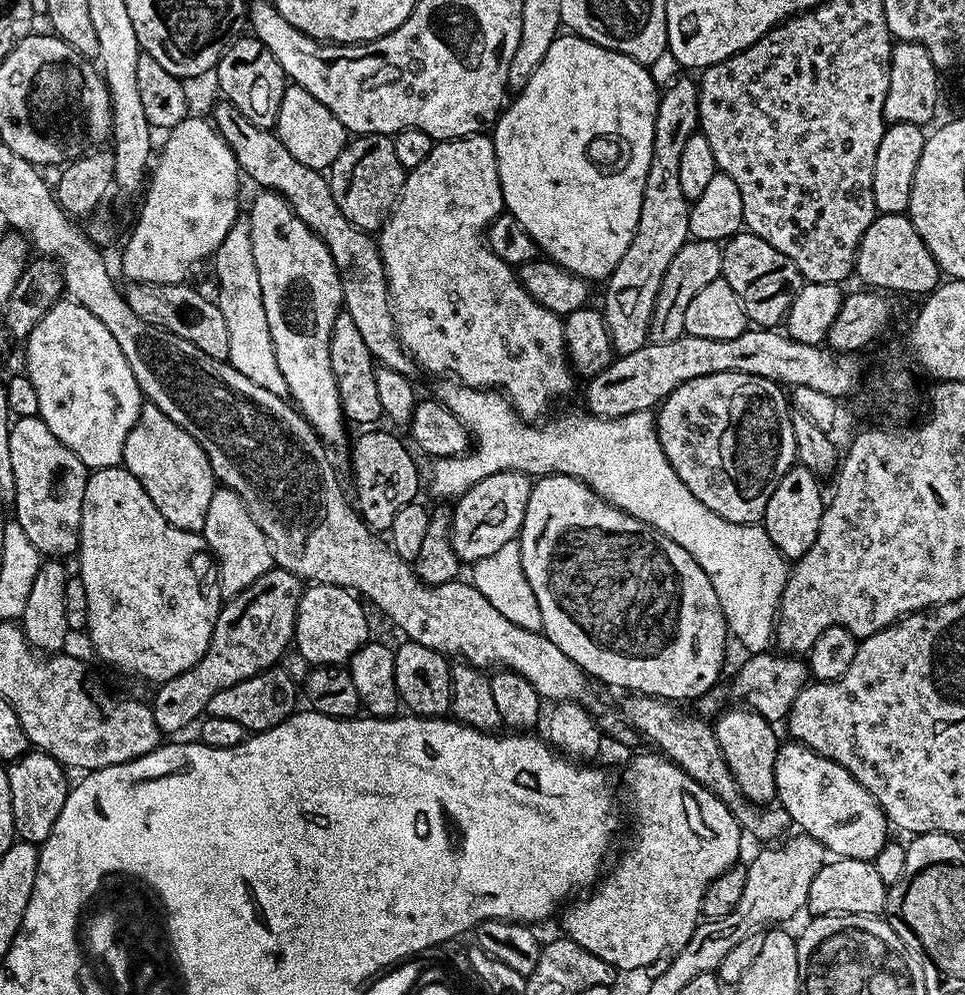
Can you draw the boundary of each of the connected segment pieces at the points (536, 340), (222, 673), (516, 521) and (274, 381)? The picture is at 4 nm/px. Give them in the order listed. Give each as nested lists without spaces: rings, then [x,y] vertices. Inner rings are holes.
[[[488,134],[474,136],[459,136],[457,140],[442,140],[433,143],[426,162],[411,169],[404,177],[404,191],[392,210],[392,215],[385,220],[384,227],[378,232],[378,247],[380,257],[384,263],[384,277],[388,280],[388,300],[392,304],[392,317],[396,323],[396,333],[404,351],[412,357],[417,365],[420,364],[428,372],[433,372],[436,378],[452,377],[468,388],[482,388],[485,390],[499,390],[507,396],[516,415],[525,422],[540,422],[549,415],[548,407],[555,400],[568,396],[572,392],[574,373],[572,365],[568,362],[568,351],[564,345],[564,322],[555,316],[546,306],[534,302],[530,294],[526,294],[524,285],[521,284],[519,275],[514,271],[513,265],[502,262],[498,254],[494,254],[486,243],[486,229],[489,224],[502,215],[505,211],[504,195],[498,178],[496,165],[496,151],[492,145],[492,137]]]
[[[273,566],[221,607],[203,658],[190,670],[163,681],[157,687],[160,689],[156,697],[150,700],[152,717],[161,733],[180,732],[192,723],[193,727],[207,713],[210,698],[214,698],[218,690],[226,690],[226,686],[234,686],[281,663],[294,644],[301,591],[299,576]]]
[[[499,472],[490,474],[490,478],[482,478],[470,490],[455,501],[456,509],[451,509],[452,533],[450,542],[454,546],[454,554],[458,554],[461,562],[475,562],[494,554],[506,546],[506,542],[516,540],[520,527],[526,518],[526,502],[530,502],[530,490],[534,480],[522,472]]]
[[[237,219],[234,226],[230,226],[230,234],[222,238],[222,242],[216,247],[214,261],[216,260],[216,284],[224,288],[220,296],[215,297],[215,302],[222,310],[222,318],[226,318],[226,330],[228,331],[228,363],[238,370],[238,374],[246,374],[250,382],[257,386],[266,386],[270,394],[288,396],[286,378],[282,378],[282,370],[278,370],[278,362],[274,358],[274,342],[270,338],[270,322],[266,322],[266,306],[262,306],[262,286],[258,286],[258,266],[254,266],[254,248],[250,246],[250,226],[247,219]]]

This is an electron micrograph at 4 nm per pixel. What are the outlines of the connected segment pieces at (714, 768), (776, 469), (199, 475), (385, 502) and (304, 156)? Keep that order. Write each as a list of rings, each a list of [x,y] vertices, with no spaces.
[[[628,694],[625,697],[621,704],[618,705],[621,717],[628,721],[641,737],[646,736],[649,742],[652,743],[649,745],[653,749],[667,756],[673,764],[679,766],[686,774],[690,774],[690,778],[694,778],[703,788],[710,790],[710,794],[714,794],[719,798],[726,806],[726,810],[730,810],[730,814],[734,814],[734,822],[738,822],[741,833],[758,838],[761,844],[768,846],[773,842],[783,841],[793,831],[792,819],[785,808],[755,804],[753,800],[745,798],[738,786],[738,782],[734,778],[734,774],[730,770],[730,766],[726,762],[726,758],[722,754],[722,746],[718,746],[715,727],[705,717],[693,714],[691,711],[689,711],[690,713],[683,712],[680,709],[683,707],[679,703],[661,700],[659,696]]]
[[[737,372],[706,374],[698,378],[690,378],[690,382],[682,382],[682,386],[675,388],[666,397],[663,404],[659,405],[658,411],[655,413],[658,442],[670,462],[670,466],[678,474],[678,478],[682,478],[682,482],[690,490],[690,494],[694,494],[694,498],[698,498],[698,502],[702,502],[702,506],[714,510],[714,514],[735,524],[760,524],[764,518],[766,502],[770,502],[770,494],[774,494],[774,486],[778,486],[782,477],[797,463],[792,412],[790,407],[788,408],[788,400],[784,397],[783,391],[785,392],[785,389],[777,381],[758,378],[754,374],[738,374]]]
[[[145,403],[141,407],[138,422],[126,438],[122,464],[130,474],[134,474],[134,478],[138,478],[138,482],[142,482],[142,490],[150,494],[162,518],[166,518],[173,528],[203,533],[210,498],[218,487],[218,481],[212,475],[212,467],[202,446],[198,446],[186,430],[170,422],[158,406]]]
[[[364,430],[352,444],[352,476],[356,479],[355,507],[365,524],[377,534],[384,534],[391,529],[394,514],[402,506],[413,503],[422,492],[422,476],[416,469],[416,460],[408,453],[409,445],[399,440],[392,432]]]
[[[289,83],[282,94],[282,106],[278,106],[274,131],[282,146],[286,146],[302,166],[317,170],[331,169],[350,139],[348,129],[334,118],[334,114],[330,114],[326,106],[322,106],[322,102],[318,102],[318,98],[314,98],[314,94],[310,94],[310,90],[302,90],[302,86],[293,83]]]

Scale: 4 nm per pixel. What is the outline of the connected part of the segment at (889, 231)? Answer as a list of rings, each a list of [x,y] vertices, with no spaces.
[[[880,214],[876,221],[862,234],[856,251],[855,275],[865,280],[872,290],[883,290],[889,294],[920,292],[927,294],[942,283],[942,273],[935,258],[930,254],[926,242],[904,214]]]

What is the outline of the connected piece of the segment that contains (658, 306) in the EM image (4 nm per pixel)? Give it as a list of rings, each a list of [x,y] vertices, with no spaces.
[[[689,239],[687,244],[674,254],[674,262],[666,266],[666,274],[662,278],[662,286],[658,290],[658,298],[654,302],[654,314],[650,318],[648,339],[653,344],[674,342],[674,338],[685,335],[686,309],[694,302],[694,294],[699,294],[710,282],[721,279],[720,267],[724,261],[721,245],[714,240]]]

